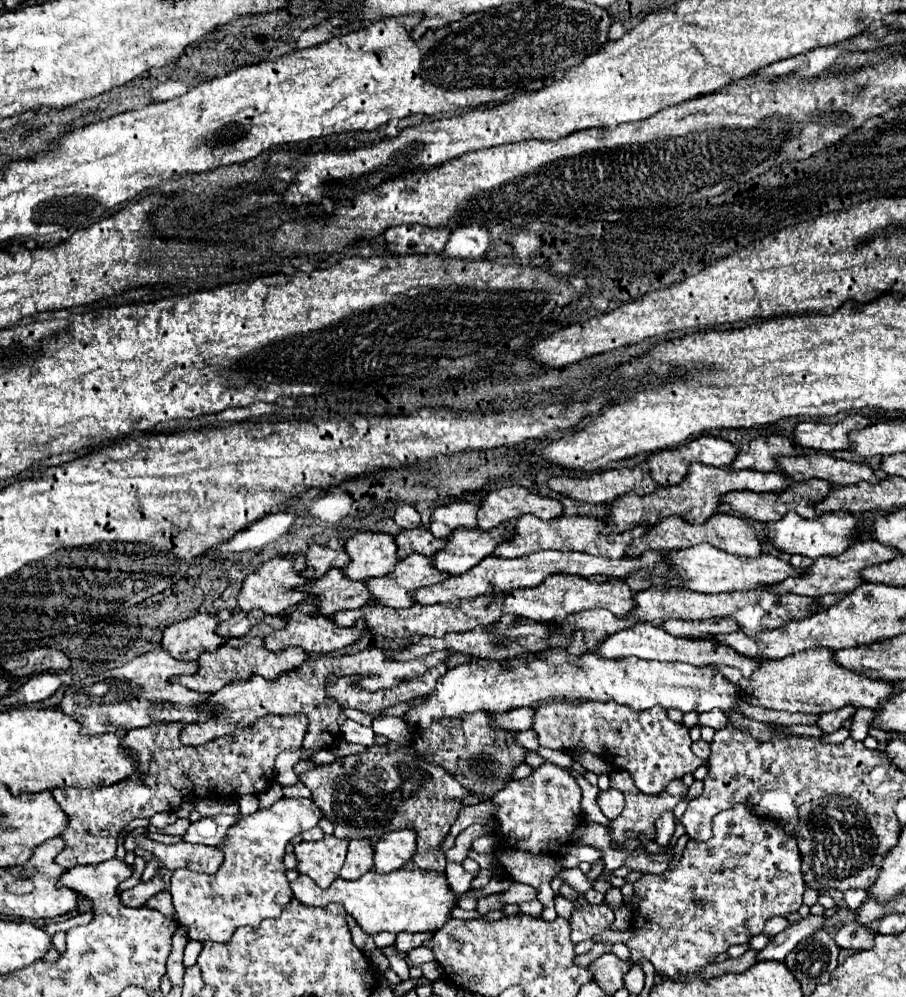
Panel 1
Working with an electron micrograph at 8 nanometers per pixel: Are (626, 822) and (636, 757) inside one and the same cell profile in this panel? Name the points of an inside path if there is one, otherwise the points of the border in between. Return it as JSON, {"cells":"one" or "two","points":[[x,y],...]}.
{"cells":"two","points":[[613,769],[628,771],[632,775],[638,790],[644,794],[659,794],[675,779],[681,779]]}

